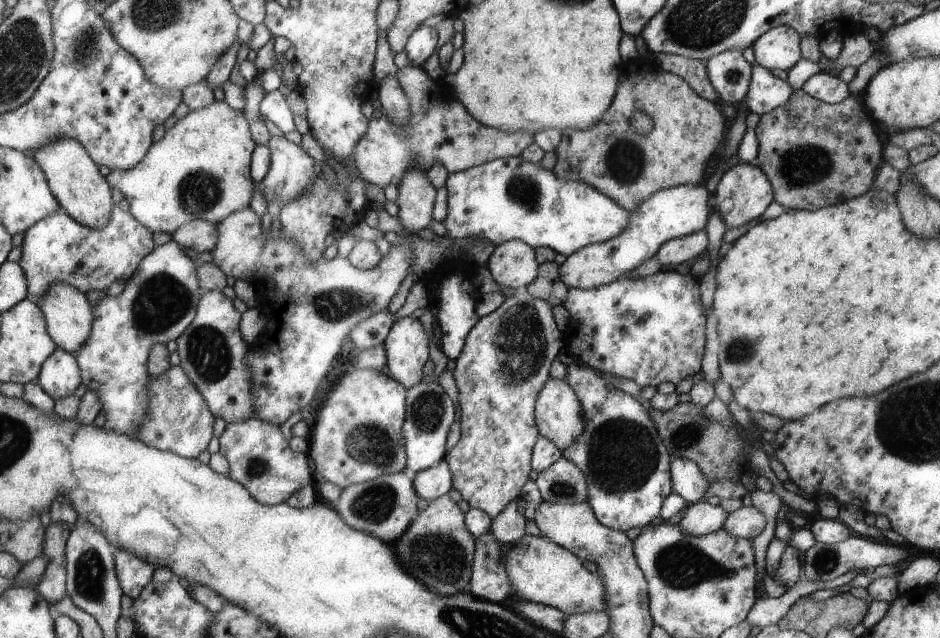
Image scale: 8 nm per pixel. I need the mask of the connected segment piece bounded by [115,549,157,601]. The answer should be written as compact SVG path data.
M116 549L115 554L124 592L136 601L144 587L152 581L152 575L156 572L157 566L138 558L130 550Z

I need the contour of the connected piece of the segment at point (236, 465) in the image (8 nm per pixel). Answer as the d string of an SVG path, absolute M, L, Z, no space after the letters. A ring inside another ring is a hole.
M250 419L240 424L227 424L219 438L220 451L228 459L228 477L243 484L257 501L265 505L285 503L300 488L312 482L312 472L306 454L290 448L280 426L264 420Z

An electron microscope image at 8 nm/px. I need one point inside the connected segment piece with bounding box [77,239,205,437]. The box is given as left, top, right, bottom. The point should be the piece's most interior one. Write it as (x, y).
(159, 303)

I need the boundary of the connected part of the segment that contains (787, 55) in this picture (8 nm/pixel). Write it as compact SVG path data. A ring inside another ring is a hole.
M789 26L771 28L756 39L752 46L756 57L755 64L770 71L789 71L802 58L801 39L800 33Z

